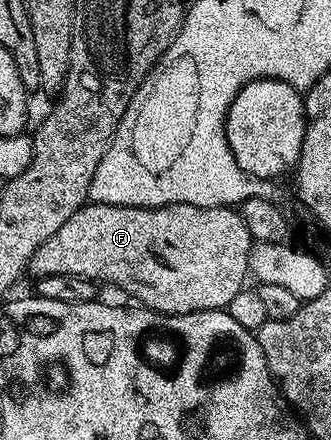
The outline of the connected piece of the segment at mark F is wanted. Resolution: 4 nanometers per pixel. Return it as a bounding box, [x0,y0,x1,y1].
[29,202,252,316]

